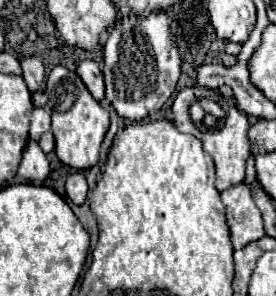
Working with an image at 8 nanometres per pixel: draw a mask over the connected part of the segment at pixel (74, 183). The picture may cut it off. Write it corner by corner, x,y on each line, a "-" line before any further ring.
72,174
66,180
66,196
74,202
74,204
82,204
86,200
86,192
88,192
88,184
84,174

